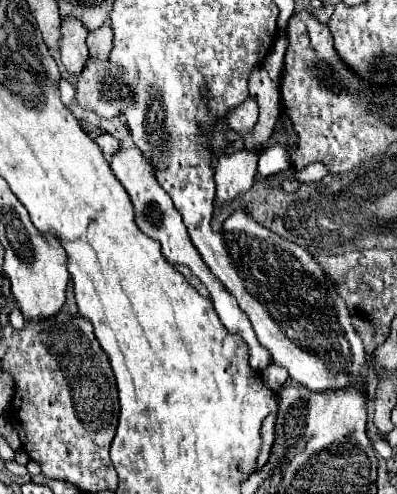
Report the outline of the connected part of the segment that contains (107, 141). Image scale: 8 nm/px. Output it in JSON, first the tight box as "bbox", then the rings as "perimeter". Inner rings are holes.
{"bbox":[96,133,122,161],"perimeter":[[[108,133],[96,137],[96,143],[98,143],[98,147],[102,149],[102,153],[104,153],[104,157],[106,157],[108,161],[110,161],[110,157],[112,157],[114,153],[118,153],[118,151],[122,149],[122,141],[116,139],[116,137],[112,137],[112,135],[108,135]]]}

